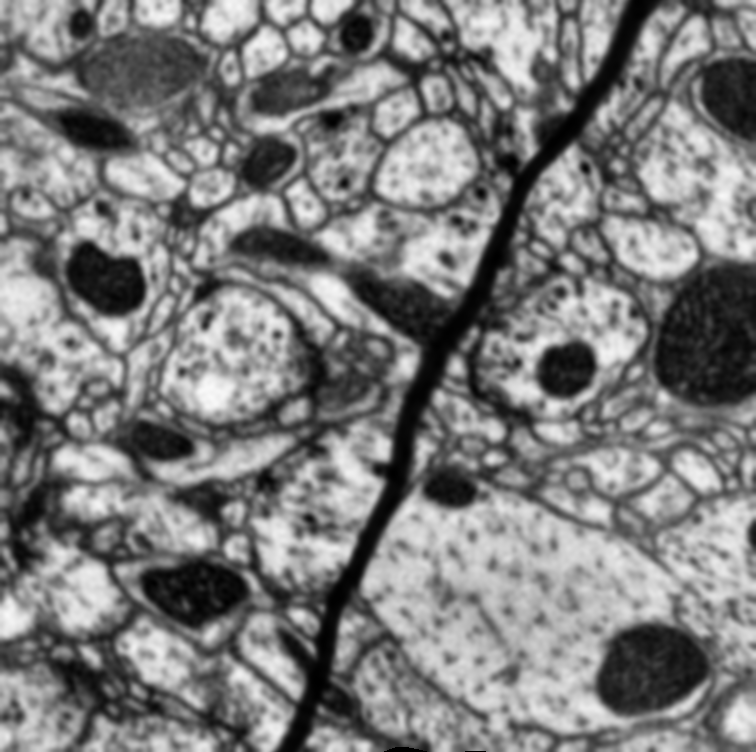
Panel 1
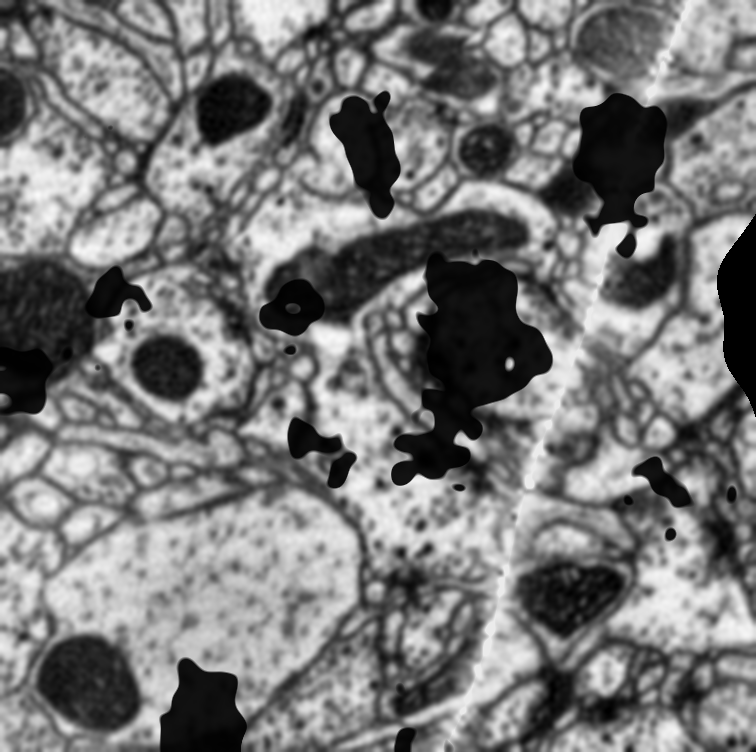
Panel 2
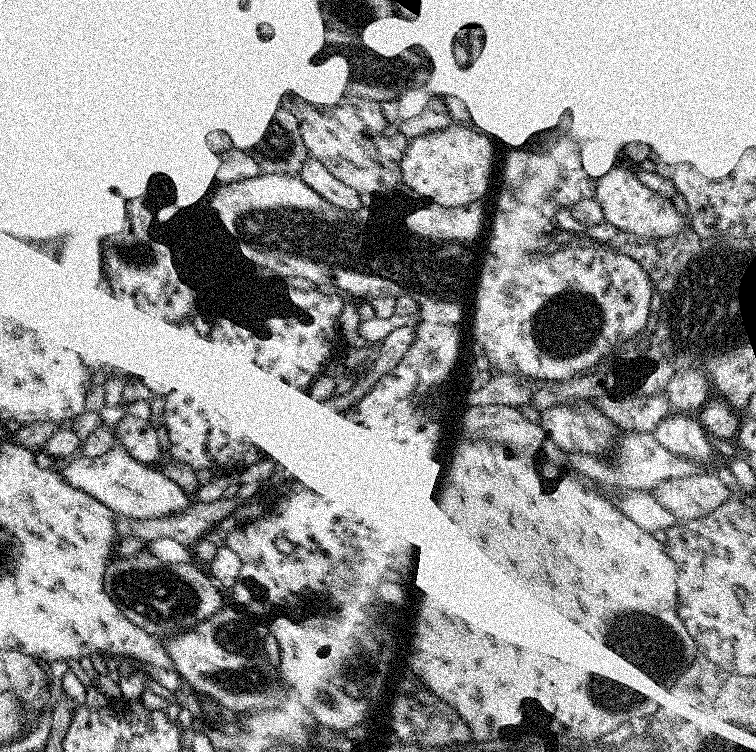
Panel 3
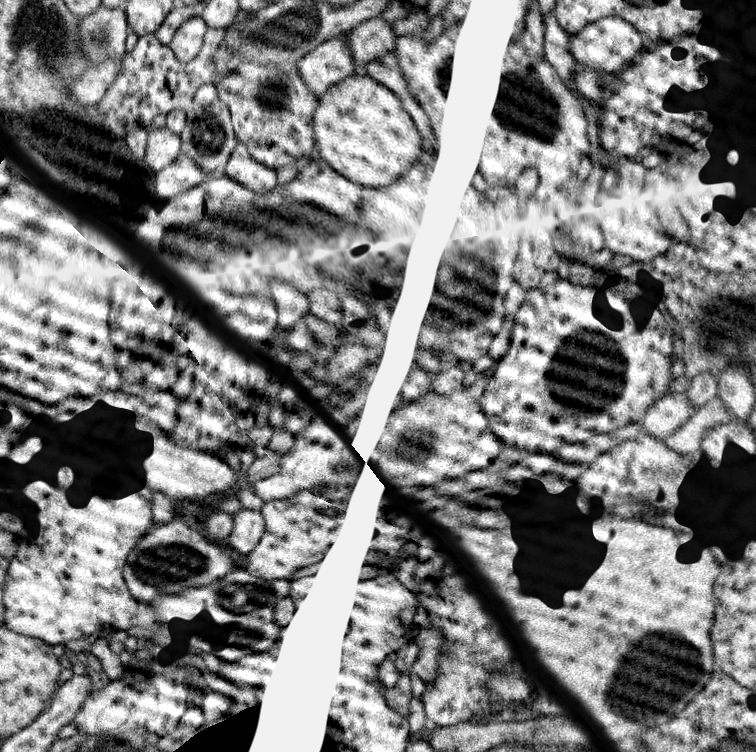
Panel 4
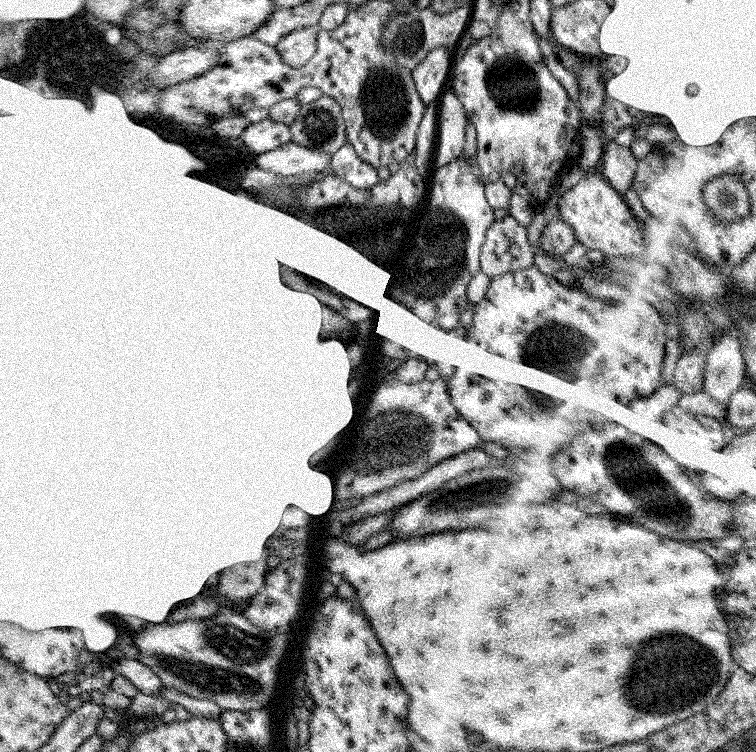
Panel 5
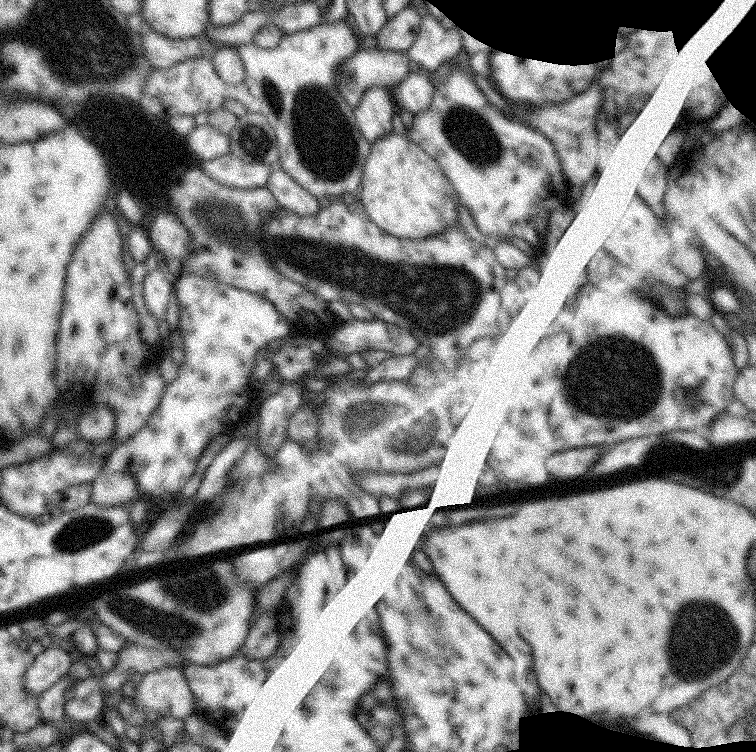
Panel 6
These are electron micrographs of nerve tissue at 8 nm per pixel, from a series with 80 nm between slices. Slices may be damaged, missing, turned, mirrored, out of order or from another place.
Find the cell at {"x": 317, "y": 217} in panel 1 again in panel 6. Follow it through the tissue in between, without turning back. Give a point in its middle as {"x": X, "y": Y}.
{"x": 290, "y": 197}

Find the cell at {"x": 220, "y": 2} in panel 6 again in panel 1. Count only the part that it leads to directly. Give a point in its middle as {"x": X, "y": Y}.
{"x": 287, "y": 4}

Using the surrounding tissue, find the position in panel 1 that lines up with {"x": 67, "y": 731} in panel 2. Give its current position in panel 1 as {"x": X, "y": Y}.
{"x": 678, "y": 713}

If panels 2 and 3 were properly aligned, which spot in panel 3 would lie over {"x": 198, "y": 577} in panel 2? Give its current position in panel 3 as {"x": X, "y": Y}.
{"x": 523, "y": 522}

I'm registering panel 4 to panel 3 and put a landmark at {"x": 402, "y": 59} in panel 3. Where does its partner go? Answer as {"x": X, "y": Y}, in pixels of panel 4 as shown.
{"x": 304, "y": 14}

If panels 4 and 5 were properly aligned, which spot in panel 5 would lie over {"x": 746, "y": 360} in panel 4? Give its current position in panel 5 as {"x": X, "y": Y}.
{"x": 729, "y": 358}

